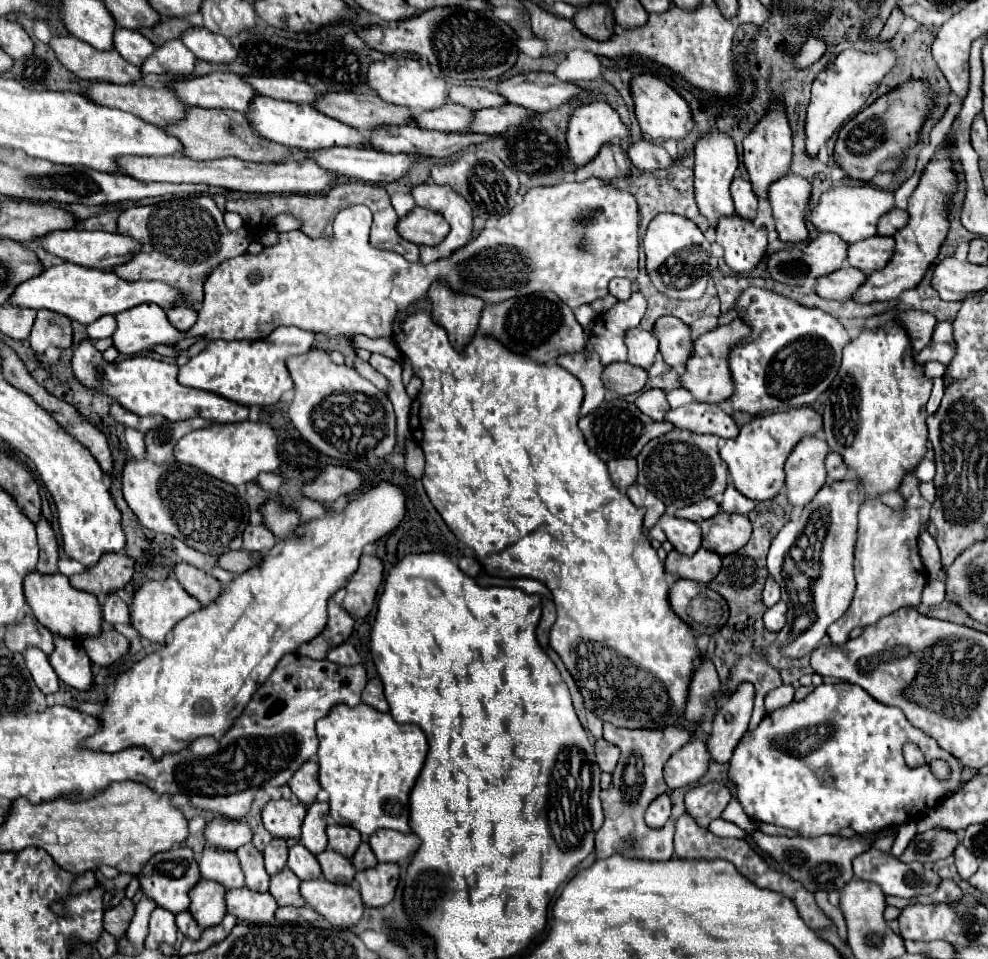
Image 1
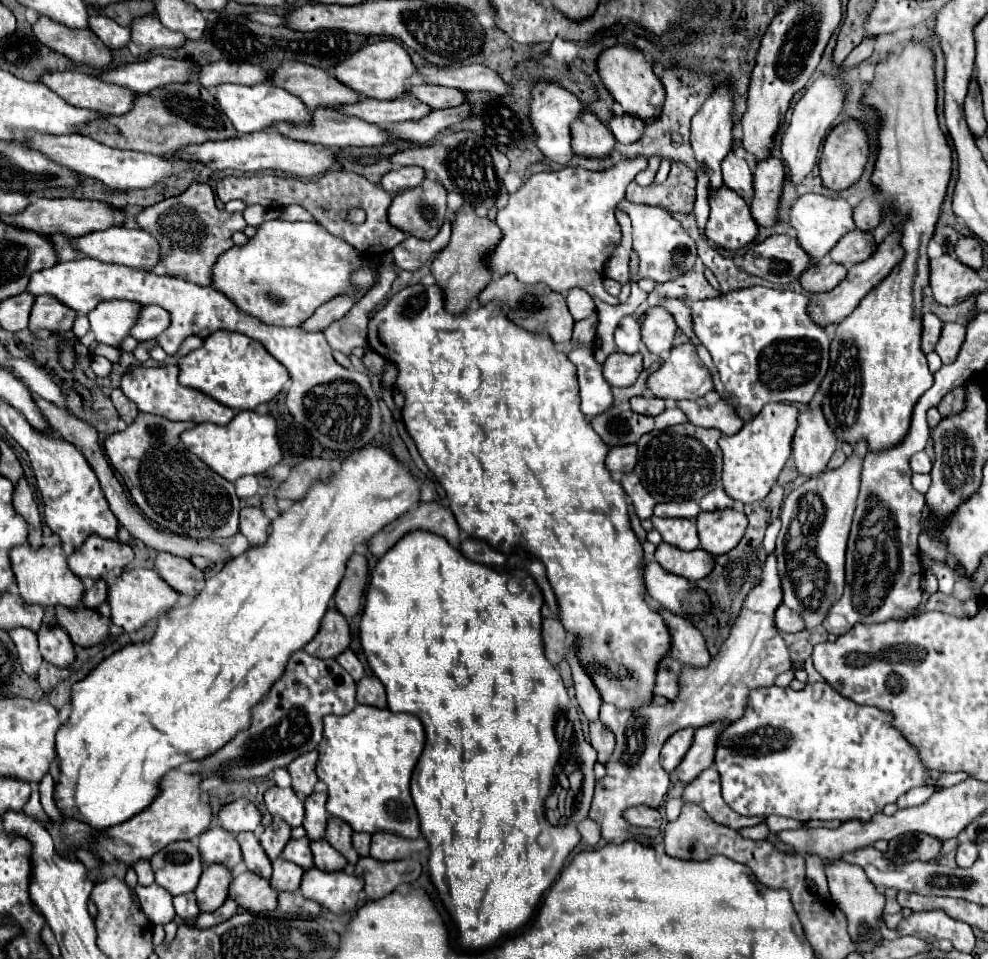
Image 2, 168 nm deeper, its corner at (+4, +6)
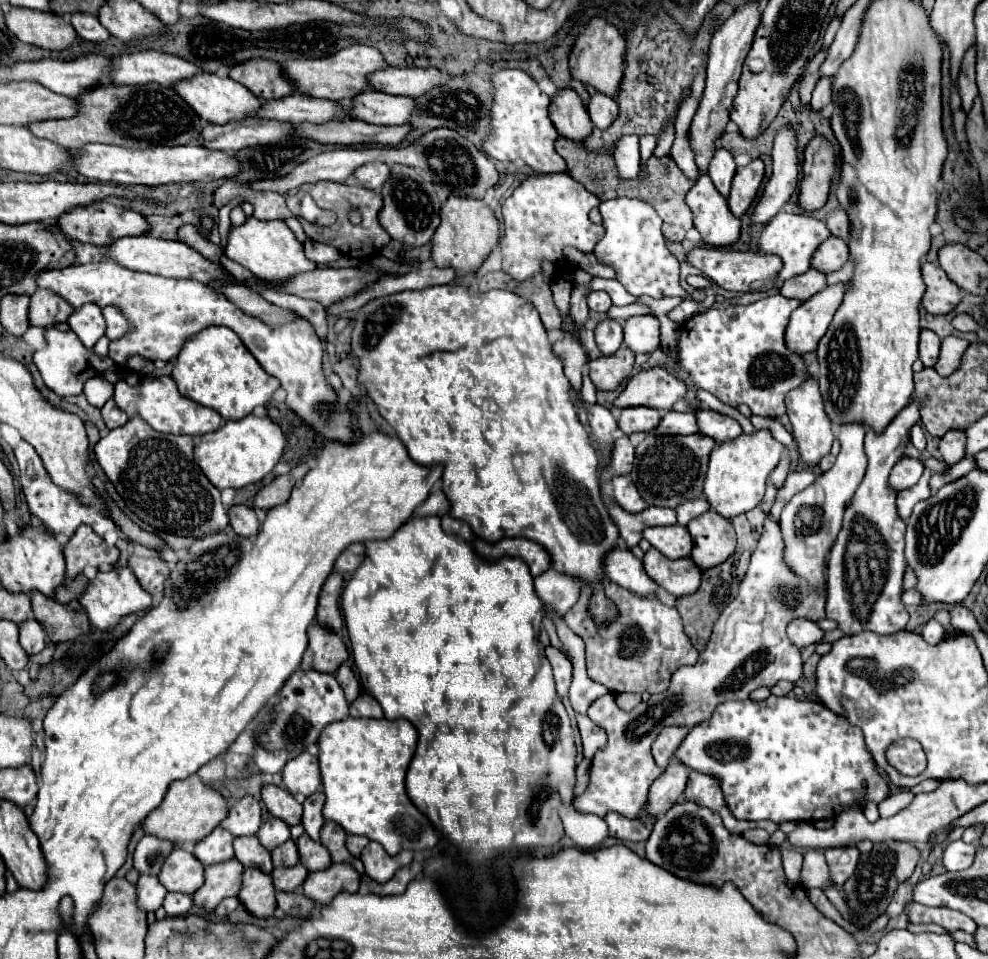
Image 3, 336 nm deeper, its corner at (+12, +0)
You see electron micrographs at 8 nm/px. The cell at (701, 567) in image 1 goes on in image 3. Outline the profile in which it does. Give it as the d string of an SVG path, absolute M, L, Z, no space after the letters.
M650 547L642 561L646 573L674 597L690 595L702 583L702 571L692 561L692 557L682 557L672 561L664 557L658 549Z

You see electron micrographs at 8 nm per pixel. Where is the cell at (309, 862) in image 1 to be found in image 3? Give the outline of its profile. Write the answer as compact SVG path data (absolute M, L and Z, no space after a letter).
M288 839L280 847L276 847L272 851L272 861L274 861L274 867L294 867L294 865L298 865L300 857L298 857L296 843L292 839Z

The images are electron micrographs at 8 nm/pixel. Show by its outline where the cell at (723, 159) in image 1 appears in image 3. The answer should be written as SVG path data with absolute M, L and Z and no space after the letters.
M752 1L748 5L744 5L742 9L738 9L712 37L712 45L710 45L710 59L708 59L708 67L706 67L706 89L702 95L702 101L698 105L698 111L692 119L690 125L690 147L696 155L696 165L698 169L704 173L708 173L708 163L716 153L716 143L720 141L720 137L726 131L726 125L730 121L730 109L734 105L734 97L738 93L738 79L740 79L740 69L742 63L750 51L752 39L754 39L754 31L760 23L760 11L758 11L758 1Z

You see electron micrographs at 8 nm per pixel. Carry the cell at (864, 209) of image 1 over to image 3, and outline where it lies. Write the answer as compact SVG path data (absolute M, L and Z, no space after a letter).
M780 211L776 217L770 219L766 229L762 231L762 237L760 237L760 243L758 243L758 251L774 253L774 255L782 257L784 267L780 271L780 283L784 283L786 279L802 275L802 273L806 273L810 269L810 259L812 259L814 251L830 235L832 233L830 233L830 229L826 227L826 223L822 219L814 219L808 213L786 213L786 211Z

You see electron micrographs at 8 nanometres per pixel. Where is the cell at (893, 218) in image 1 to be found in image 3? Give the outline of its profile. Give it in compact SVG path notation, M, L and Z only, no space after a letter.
M838 209L838 211L830 213L826 217L826 223L828 223L828 229L832 231L832 235L836 235L840 239L850 237L850 219L848 219L848 213L844 209Z

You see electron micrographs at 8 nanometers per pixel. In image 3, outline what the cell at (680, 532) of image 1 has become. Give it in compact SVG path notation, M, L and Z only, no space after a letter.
M670 525L670 527L648 527L644 529L644 539L650 541L654 549L658 549L668 559L688 557L692 551L692 539L686 527Z

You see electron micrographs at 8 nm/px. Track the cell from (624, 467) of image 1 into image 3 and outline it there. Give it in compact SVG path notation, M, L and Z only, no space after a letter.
M626 435L618 437L614 441L610 455L610 469L614 471L614 475L628 475L632 471L632 461L634 461L634 447L630 439Z

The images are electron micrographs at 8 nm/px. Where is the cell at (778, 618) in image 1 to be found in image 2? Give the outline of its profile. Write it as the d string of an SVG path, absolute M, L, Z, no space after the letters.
M780 605L776 611L776 625L780 631L786 633L798 633L804 631L804 621L800 621L800 615L792 609L788 609L786 605Z

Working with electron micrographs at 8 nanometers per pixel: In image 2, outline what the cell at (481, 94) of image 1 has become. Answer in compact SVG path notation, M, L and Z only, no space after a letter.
M410 85L408 97L414 97L426 103L430 109L446 109L464 103L464 93L452 87L436 87L436 85Z

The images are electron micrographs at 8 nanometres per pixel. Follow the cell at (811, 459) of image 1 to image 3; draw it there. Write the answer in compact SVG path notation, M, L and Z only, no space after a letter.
M810 377L808 383L804 383L804 387L798 387L796 391L790 391L786 395L786 407L788 407L790 425L792 425L792 435L794 435L794 441L798 443L800 459L806 465L816 467L820 463L820 459L830 453L832 441L834 441L830 419L824 413L824 405L822 405L822 395L818 391L818 383Z

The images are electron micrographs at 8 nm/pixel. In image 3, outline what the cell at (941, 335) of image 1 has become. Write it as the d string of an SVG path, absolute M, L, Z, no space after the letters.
M946 337L942 341L942 349L940 349L940 357L934 365L934 369L940 373L940 375L950 375L952 371L958 369L960 365L960 359L964 355L968 347L968 341L966 339L960 339L960 337Z

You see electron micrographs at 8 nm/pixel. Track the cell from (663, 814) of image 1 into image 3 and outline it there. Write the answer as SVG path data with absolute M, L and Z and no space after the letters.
M608 813L604 819L610 827L612 837L626 839L626 841L646 841L650 835L650 829L638 819L626 819L616 813Z

